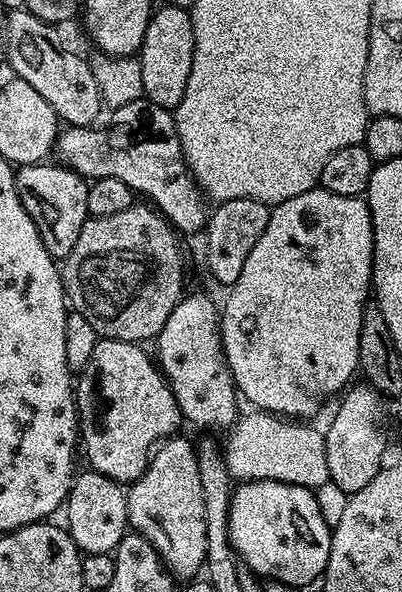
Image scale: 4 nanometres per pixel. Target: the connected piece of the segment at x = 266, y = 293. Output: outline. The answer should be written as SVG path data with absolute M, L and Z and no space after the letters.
M315 188L308 192L300 192L300 196L292 196L292 200L284 200L279 206L273 207L270 212L270 219L268 220L268 228L264 228L264 232L260 236L260 240L256 240L256 245L252 247L252 252L248 252L248 260L244 260L244 268L240 271L240 280L236 280L233 286L229 287L226 298L226 306L221 307L220 317L222 320L222 350L226 353L226 362L230 366L230 371L234 377L234 384L238 387L238 393L243 399L246 398L251 402L251 407L257 408L259 411L266 411L269 414L277 416L285 416L290 420L306 420L309 414L314 414L330 397L341 395L343 391L351 385L352 379L350 377L356 374L358 370L358 353L360 352L360 320L364 308L368 304L368 295L372 290L372 275L374 272L374 225L372 224L372 216L370 215L370 208L366 204L365 197L359 196L353 198L352 196L340 196L336 192L328 192L321 188Z

